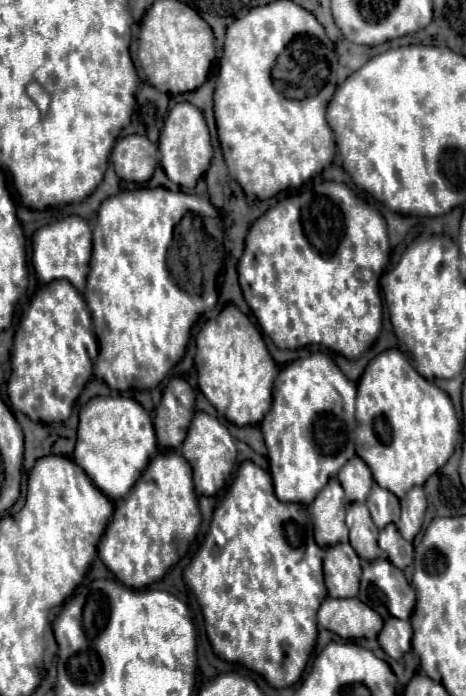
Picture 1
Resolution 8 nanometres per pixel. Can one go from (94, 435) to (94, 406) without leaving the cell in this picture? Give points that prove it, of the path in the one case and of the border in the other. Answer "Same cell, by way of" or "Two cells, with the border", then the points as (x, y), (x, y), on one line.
Same cell, by way of (84, 425)

